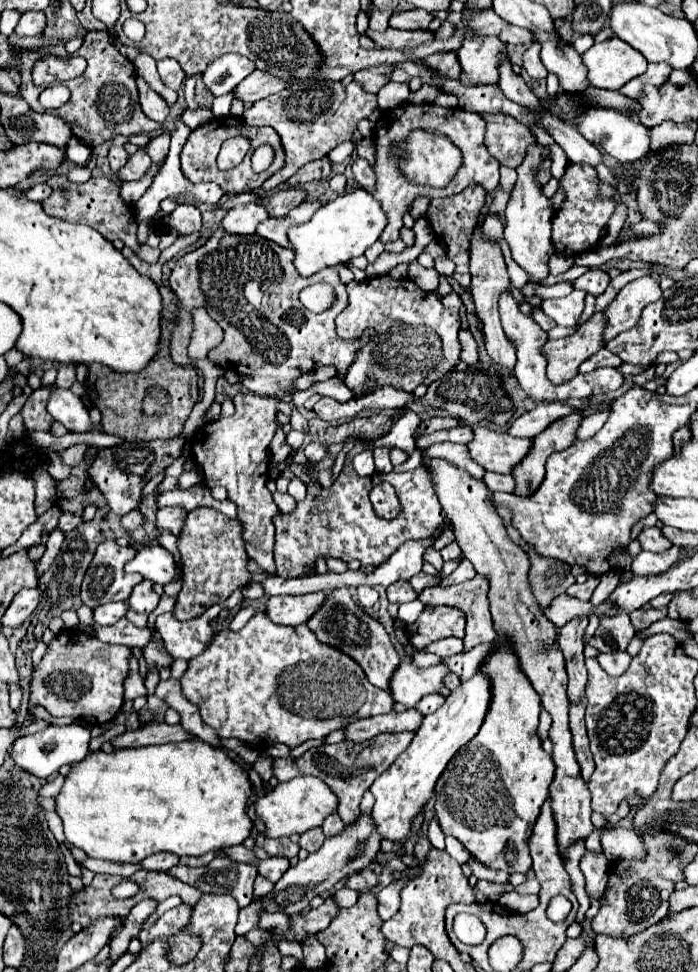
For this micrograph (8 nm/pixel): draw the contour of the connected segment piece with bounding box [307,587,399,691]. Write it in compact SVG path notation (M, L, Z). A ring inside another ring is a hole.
M339 587L339 589L329 589L325 593L325 601L321 605L321 609L317 609L311 619L307 621L307 627L315 633L315 637L329 647L339 649L341 653L349 655L351 659L355 659L359 663L359 667L363 669L363 673L367 675L367 679L379 687L379 689L387 689L389 691L389 677L393 675L393 669L397 669L399 665L399 655L395 651L395 647L389 641L387 631L383 629L383 625L379 621L375 621L373 617L369 617L351 597L347 587Z

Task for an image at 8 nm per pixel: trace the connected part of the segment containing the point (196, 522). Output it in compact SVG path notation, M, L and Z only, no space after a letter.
M199 507L189 513L189 523L185 523L177 545L183 557L183 589L179 591L173 615L179 621L197 619L211 605L229 599L233 591L245 587L251 579L251 573L247 571L249 559L245 557L241 525L237 519L229 519L209 507Z

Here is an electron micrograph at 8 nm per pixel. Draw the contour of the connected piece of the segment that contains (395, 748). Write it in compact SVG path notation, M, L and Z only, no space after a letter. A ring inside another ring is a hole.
M383 733L383 735L377 735L371 745L363 745L361 751L357 753L355 761L347 767L347 765L341 765L337 763L337 745L321 745L321 747L313 747L309 751L305 751L301 757L293 759L293 757L285 757L285 759L275 759L273 761L273 775L277 777L277 781L289 781L293 777L299 777L299 775L313 775L313 777L319 777L339 799L339 805L337 805L337 815L343 819L343 823L353 823L361 809L359 809L359 803L363 799L363 793L371 787L371 783L385 771L389 769L389 765L397 759L399 753L403 753L409 743L413 741L413 733Z

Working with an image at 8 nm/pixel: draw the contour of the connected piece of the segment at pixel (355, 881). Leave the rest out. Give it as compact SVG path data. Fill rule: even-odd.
M363 869L361 873L355 873L355 875L349 877L347 883L345 883L345 887L355 889L355 891L359 891L359 893L371 891L371 889L375 889L377 885L379 885L379 875L375 875L371 869Z

